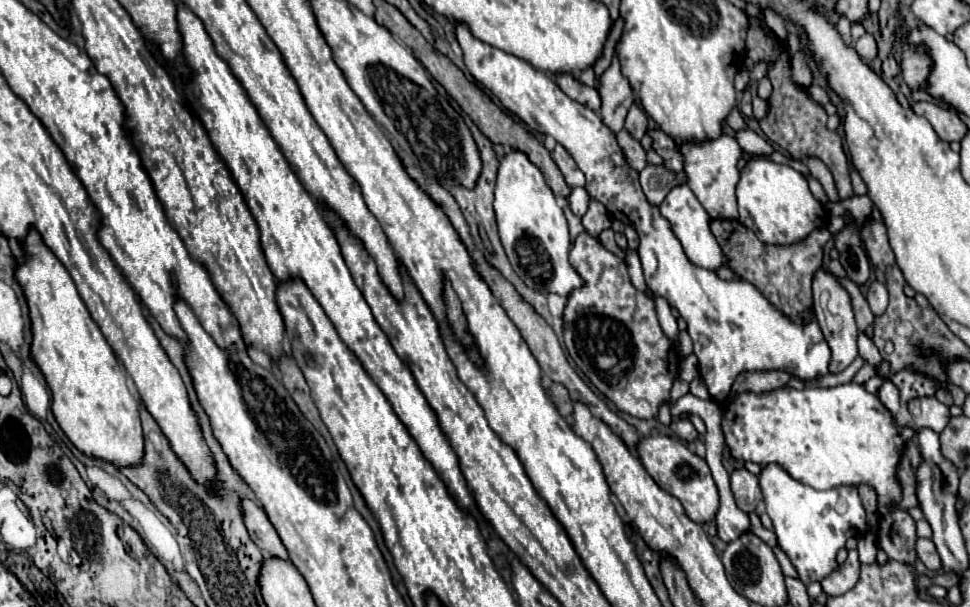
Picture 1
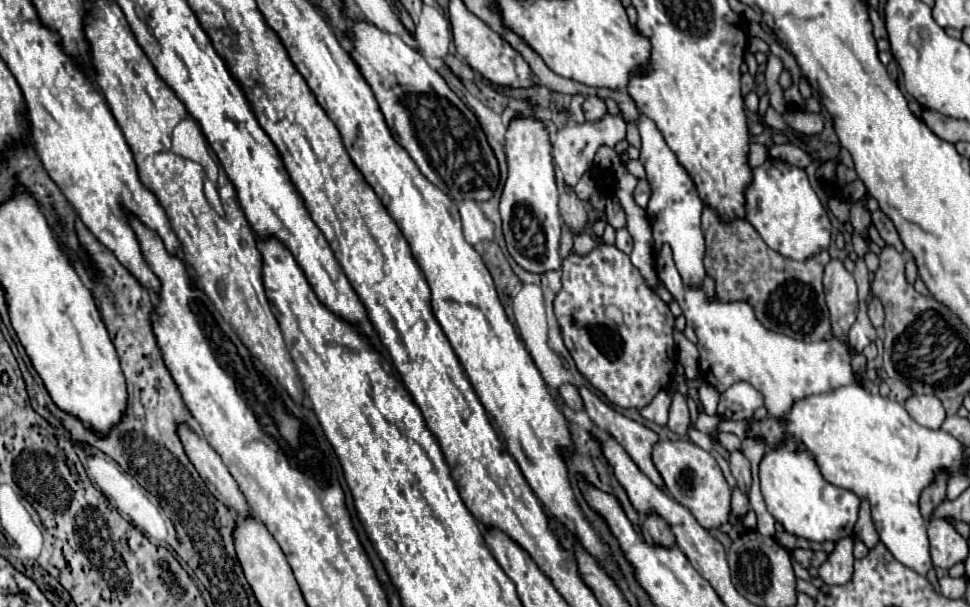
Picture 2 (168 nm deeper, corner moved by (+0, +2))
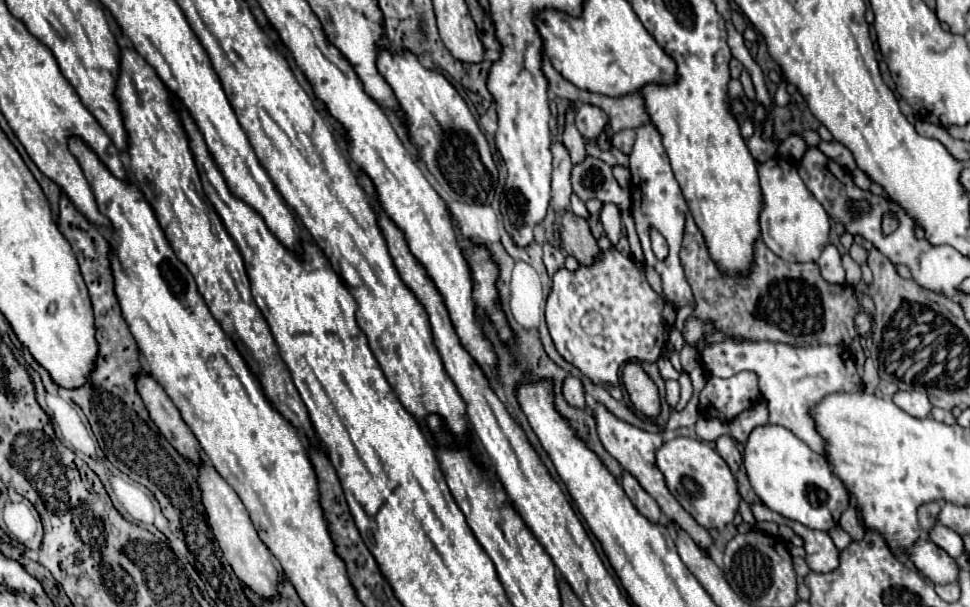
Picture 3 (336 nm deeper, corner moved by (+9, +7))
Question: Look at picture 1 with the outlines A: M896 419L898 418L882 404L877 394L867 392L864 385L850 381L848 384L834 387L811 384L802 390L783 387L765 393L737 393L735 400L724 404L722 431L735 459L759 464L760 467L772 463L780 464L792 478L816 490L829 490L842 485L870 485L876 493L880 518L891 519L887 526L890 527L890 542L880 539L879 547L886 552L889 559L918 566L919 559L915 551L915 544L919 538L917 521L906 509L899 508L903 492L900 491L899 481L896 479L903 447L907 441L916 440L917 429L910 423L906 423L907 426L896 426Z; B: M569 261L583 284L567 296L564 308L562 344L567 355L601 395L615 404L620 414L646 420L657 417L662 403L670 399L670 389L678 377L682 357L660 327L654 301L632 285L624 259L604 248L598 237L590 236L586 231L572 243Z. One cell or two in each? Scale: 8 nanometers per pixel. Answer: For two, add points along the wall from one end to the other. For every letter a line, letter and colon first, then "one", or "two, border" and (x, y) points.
A: one
B: one

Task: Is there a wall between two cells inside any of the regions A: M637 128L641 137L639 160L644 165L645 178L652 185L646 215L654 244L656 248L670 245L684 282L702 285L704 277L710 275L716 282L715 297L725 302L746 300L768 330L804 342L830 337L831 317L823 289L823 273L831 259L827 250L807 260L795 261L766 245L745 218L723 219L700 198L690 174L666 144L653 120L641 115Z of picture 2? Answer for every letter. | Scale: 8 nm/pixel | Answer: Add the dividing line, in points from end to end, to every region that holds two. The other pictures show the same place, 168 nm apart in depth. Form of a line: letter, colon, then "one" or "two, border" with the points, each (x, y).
A: two, border (705, 205), (701, 211), (700, 226), (705, 241), (703, 265), (707, 274)

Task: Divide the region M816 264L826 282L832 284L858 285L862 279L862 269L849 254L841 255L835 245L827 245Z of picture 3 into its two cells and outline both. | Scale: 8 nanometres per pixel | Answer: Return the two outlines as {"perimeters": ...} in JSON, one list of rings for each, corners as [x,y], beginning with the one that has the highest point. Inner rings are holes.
{"perimeters":[[[[827,245],[816,264],[826,282],[838,285],[846,284],[846,271],[842,265],[842,255],[835,245]]],[[[849,254],[842,255],[842,265],[846,271],[846,284],[851,286],[858,285],[862,279],[862,269]]]]}

